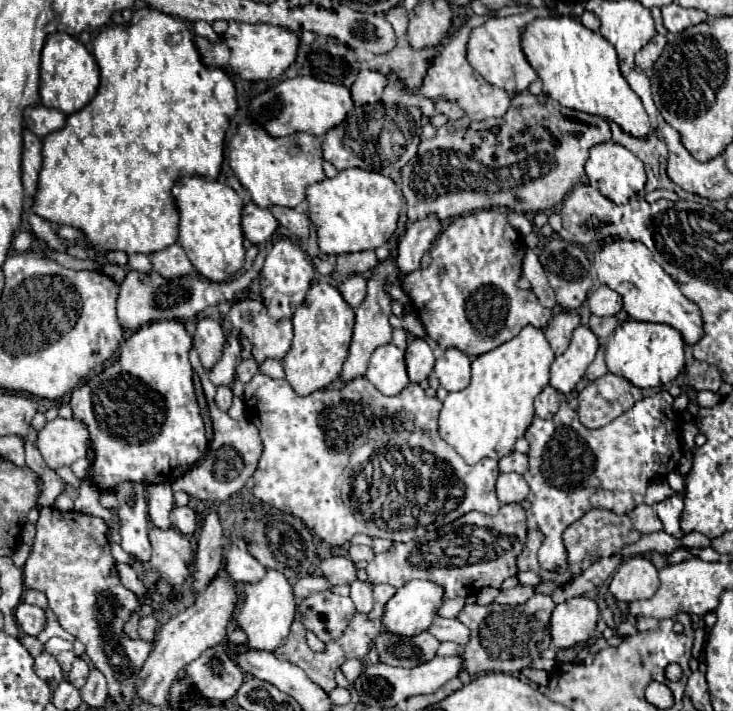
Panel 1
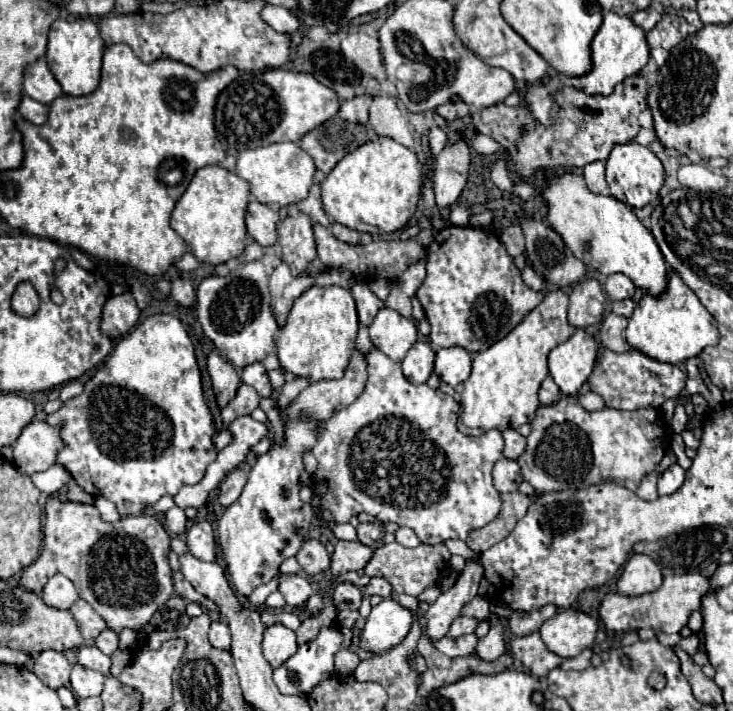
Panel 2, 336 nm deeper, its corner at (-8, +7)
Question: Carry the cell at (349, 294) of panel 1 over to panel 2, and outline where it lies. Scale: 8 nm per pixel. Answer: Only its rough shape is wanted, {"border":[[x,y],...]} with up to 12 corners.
{"border":[[366,283],[350,287],[358,319],[370,325],[384,307]]}

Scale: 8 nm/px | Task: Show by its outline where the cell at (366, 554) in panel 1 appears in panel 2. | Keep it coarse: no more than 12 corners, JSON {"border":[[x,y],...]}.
{"border":[[382,521],[360,523],[358,541],[372,545],[386,535]]}

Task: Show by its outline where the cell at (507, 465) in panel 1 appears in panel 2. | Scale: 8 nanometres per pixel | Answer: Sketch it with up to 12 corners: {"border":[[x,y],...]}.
{"border":[[506,429],[504,457],[518,459],[526,449],[526,437]]}

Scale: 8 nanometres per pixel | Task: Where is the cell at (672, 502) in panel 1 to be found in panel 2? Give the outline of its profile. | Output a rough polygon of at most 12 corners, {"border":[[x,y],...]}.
{"border":[[674,463],[658,477],[658,495],[672,495],[686,471]]}

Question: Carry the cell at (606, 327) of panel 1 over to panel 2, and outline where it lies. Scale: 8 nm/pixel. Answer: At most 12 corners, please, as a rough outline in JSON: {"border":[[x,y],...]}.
{"border":[[632,299],[614,301],[610,309],[616,315],[630,317],[634,311]]}

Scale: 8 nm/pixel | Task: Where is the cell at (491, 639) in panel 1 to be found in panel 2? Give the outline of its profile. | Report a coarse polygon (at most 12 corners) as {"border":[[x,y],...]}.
{"border":[[514,611],[508,627],[516,637],[538,631],[540,611]]}

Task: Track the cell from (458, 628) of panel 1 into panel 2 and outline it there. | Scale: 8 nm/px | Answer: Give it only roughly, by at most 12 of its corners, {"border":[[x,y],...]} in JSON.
{"border":[[540,631],[512,639],[510,651],[536,677],[562,663]]}

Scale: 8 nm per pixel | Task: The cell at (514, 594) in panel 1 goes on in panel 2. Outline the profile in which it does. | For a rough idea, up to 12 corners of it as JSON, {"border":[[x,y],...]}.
{"border":[[456,617],[448,629],[448,637],[456,639],[474,633],[478,621]]}

